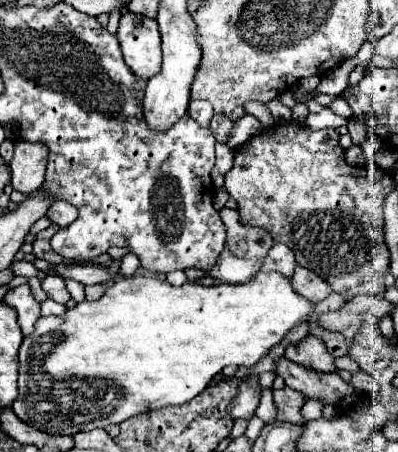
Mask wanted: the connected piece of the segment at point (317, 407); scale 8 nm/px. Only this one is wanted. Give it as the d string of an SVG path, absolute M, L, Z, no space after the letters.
M308 399L306 403L304 403L304 407L302 407L302 417L306 419L306 421L310 421L310 419L318 419L318 417L322 417L322 403L318 401L318 399Z

